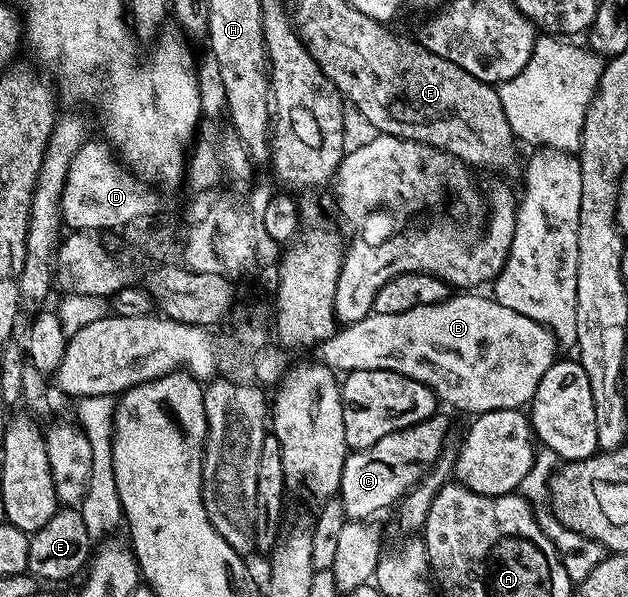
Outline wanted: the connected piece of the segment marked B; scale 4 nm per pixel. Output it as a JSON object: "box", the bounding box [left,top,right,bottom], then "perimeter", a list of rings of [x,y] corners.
{"box":[319,291,559,415],"perimeter":[[[461,291],[445,301],[399,315],[371,312],[321,342],[319,360],[345,375],[386,369],[415,379],[426,385],[438,402],[446,401],[468,415],[521,409],[532,402],[539,379],[558,360],[559,342],[535,319],[479,294]]]}

